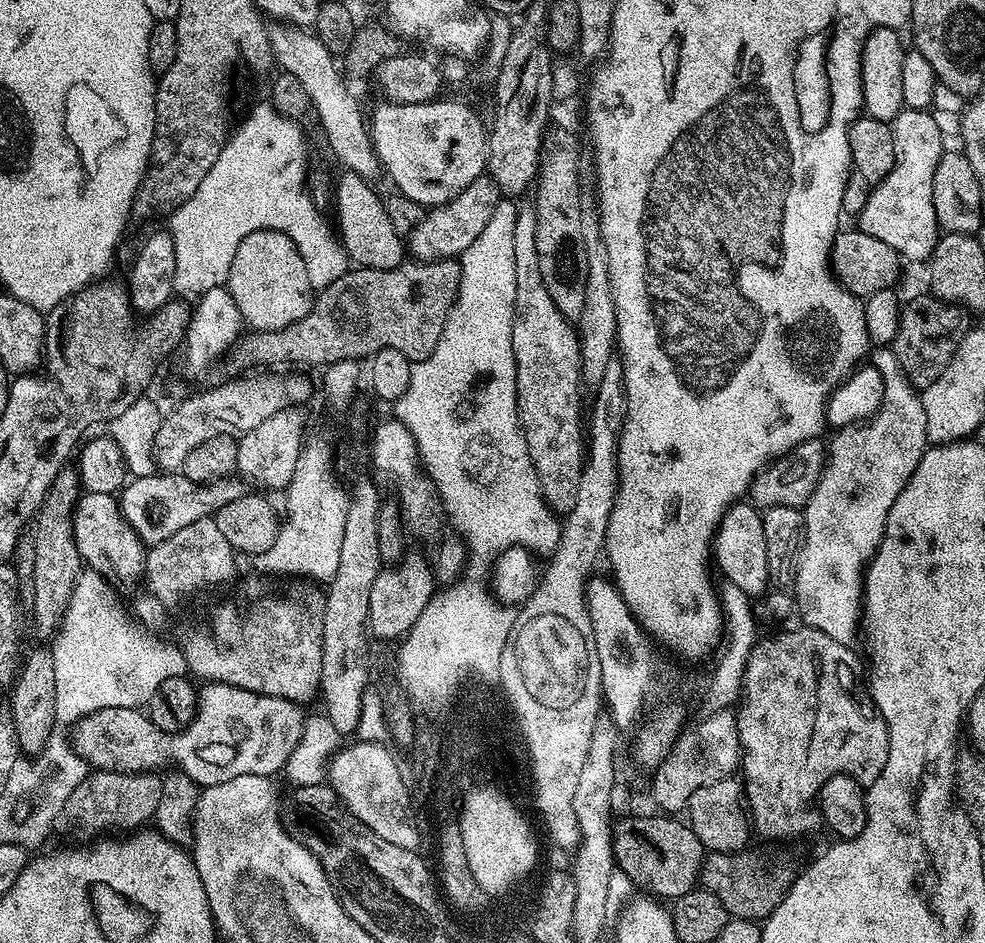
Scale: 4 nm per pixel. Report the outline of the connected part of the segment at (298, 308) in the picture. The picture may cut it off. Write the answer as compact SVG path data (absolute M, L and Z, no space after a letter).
M273 228L254 230L254 234L246 234L242 242L238 242L238 250L232 252L232 265L230 274L226 278L226 287L234 298L236 308L241 317L246 321L250 329L256 332L273 332L282 330L302 318L312 308L314 289L312 287L312 275L308 273L308 263L304 261L304 255L298 250L298 246L284 232Z

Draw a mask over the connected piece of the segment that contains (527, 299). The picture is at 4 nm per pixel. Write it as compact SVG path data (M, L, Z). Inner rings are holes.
M521 211L516 217L514 226L514 322L512 323L512 341L514 342L514 358L516 359L516 405L520 411L520 431L524 433L526 444L530 450L530 458L534 470L538 474L540 494L544 497L544 503L557 514L566 514L574 506L574 498L578 494L578 478L580 469L584 467L586 459L586 444L582 439L582 416L580 420L580 337L573 321L554 306L554 298L550 298L550 290L546 290L546 282L542 280L542 266L538 264L538 242L536 241L536 218L531 211Z

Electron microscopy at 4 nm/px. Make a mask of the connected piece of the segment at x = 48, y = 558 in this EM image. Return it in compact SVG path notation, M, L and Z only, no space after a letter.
M65 466L49 486L44 502L34 517L36 537L32 540L32 616L37 634L45 638L51 637L59 628L76 578L82 571L72 521L76 502L81 495L81 477L76 472L72 473L71 467Z

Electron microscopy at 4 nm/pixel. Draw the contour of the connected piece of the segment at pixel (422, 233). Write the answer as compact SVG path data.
M485 174L479 176L462 194L458 194L453 200L445 204L435 205L431 210L425 211L422 222L407 237L406 248L412 252L417 261L427 262L429 260L451 260L459 258L463 252L486 230L490 218L494 218L494 210L500 205L502 193L497 184L492 181L491 176Z

